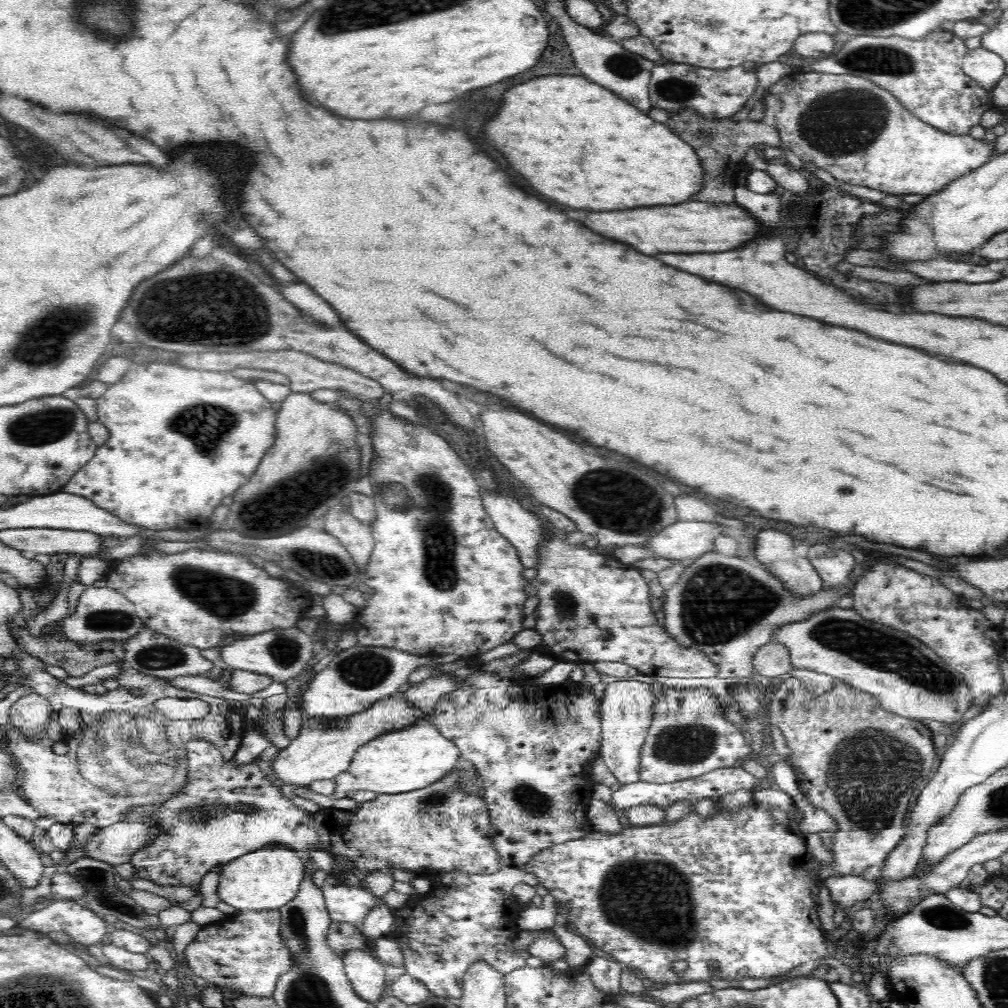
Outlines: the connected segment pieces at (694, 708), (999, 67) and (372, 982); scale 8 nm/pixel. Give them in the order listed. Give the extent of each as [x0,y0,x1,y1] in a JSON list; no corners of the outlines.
[[639,688,754,784],[963,46,1006,96],[343,950,387,1003]]

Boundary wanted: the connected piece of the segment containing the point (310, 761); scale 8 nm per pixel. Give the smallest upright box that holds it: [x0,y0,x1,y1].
[273,695,432,787]

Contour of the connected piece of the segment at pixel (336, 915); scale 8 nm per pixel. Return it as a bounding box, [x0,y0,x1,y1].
[322,879,384,924]

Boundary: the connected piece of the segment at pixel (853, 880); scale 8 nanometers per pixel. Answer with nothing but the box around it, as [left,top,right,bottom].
[824,875,880,909]

